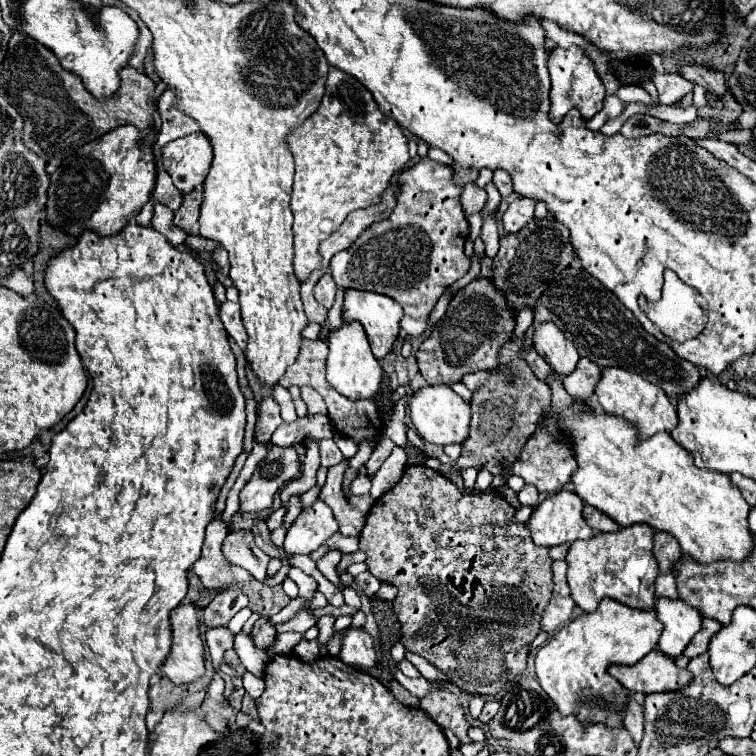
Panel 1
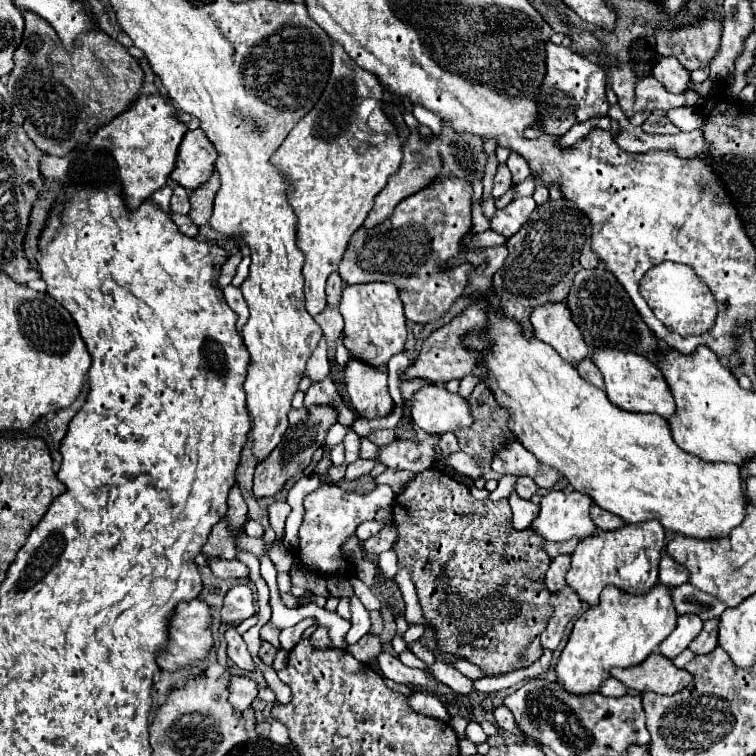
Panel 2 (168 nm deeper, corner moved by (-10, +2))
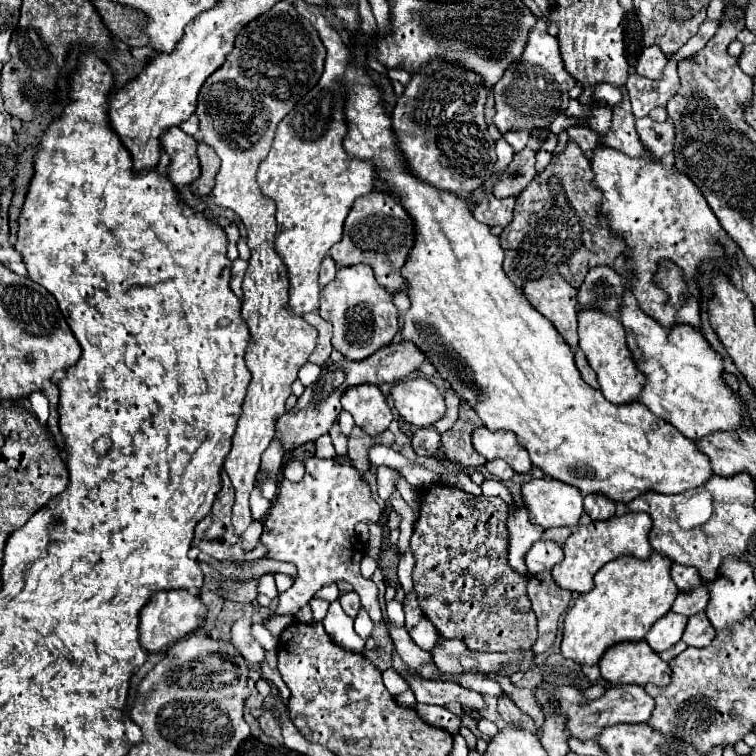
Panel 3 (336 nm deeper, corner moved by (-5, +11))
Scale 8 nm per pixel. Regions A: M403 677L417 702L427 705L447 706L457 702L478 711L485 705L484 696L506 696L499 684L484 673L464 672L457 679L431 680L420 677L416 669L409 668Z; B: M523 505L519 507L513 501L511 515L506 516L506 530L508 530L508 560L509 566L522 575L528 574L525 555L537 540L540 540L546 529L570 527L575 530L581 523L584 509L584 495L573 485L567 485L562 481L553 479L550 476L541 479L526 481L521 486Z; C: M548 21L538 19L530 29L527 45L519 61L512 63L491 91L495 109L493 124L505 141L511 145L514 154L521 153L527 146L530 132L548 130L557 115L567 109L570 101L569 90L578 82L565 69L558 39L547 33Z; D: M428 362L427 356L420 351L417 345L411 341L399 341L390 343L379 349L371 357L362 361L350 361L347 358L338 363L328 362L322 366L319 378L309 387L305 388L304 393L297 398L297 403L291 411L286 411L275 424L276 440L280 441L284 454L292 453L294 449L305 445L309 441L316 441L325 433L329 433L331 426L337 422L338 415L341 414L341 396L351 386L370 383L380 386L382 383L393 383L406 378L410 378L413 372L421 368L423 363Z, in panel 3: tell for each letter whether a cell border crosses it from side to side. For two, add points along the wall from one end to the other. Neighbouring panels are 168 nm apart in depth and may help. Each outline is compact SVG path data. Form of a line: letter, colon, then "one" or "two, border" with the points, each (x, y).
A: two, border (449, 680), (456, 681), (466, 688), (484, 695)
B: two, border (522, 505), (527, 509), (528, 518), (534, 524), (539, 524), (544, 529)
C: two, border (530, 131), (526, 129), (510, 129), (502, 135)
D: one

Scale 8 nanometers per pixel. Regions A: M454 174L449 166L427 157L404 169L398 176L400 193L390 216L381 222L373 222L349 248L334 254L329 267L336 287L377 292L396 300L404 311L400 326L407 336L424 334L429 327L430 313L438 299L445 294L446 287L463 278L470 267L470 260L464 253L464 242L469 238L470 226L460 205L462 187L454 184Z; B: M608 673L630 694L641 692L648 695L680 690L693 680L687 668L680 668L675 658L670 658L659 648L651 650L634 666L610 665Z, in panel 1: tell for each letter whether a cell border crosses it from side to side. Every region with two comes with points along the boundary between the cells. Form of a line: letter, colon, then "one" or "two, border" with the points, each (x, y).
A: one
B: one

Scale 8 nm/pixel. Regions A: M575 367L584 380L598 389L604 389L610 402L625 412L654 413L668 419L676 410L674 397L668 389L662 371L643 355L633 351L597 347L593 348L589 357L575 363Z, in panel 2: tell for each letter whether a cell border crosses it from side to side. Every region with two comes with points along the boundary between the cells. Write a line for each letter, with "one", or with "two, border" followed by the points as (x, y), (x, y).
A: two, border (590, 356), (590, 360), (601, 374), (603, 388)

